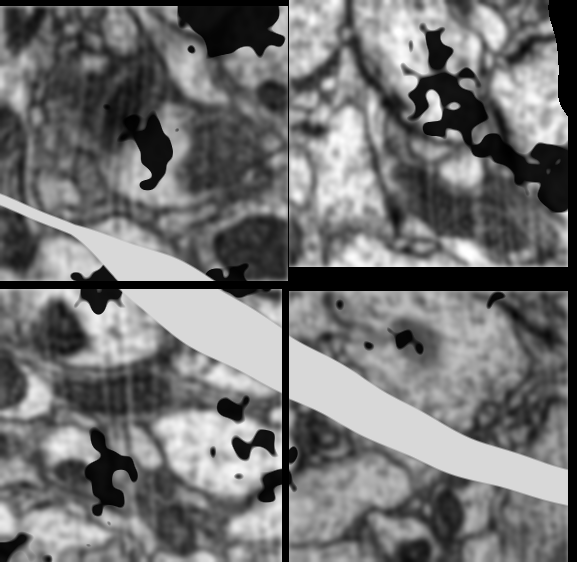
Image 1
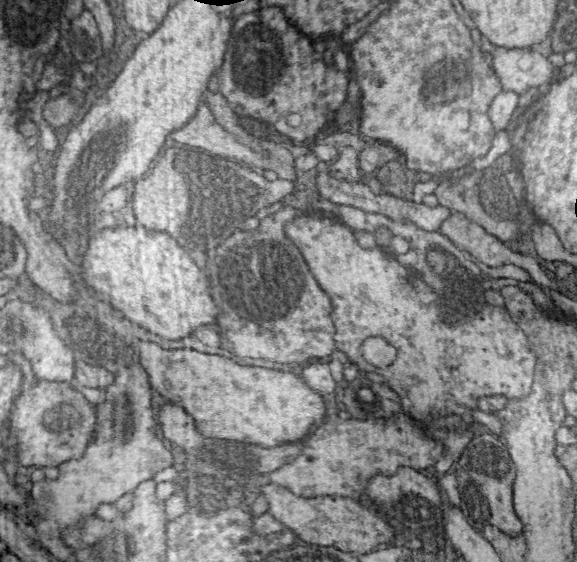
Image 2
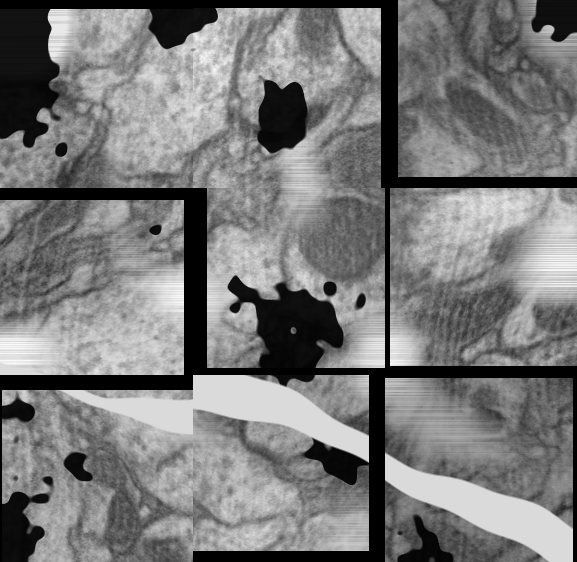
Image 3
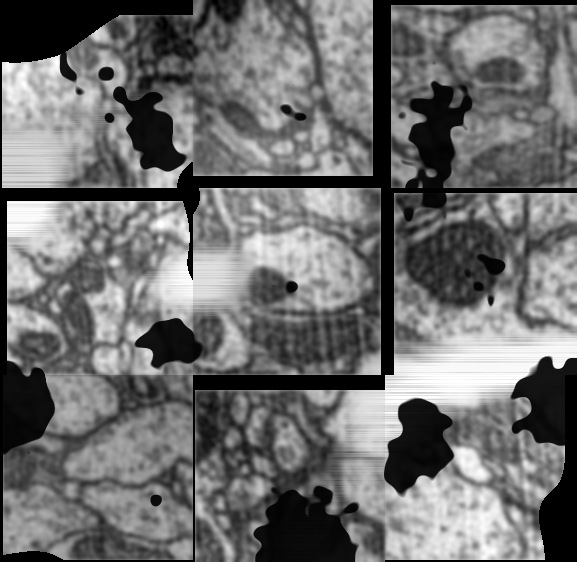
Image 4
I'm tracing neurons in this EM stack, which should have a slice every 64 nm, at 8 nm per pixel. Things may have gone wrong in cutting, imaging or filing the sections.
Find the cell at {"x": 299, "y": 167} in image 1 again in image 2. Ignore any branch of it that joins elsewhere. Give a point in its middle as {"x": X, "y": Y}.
{"x": 443, "y": 368}

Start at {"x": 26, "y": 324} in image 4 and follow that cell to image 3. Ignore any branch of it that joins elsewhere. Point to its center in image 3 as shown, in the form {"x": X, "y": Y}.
{"x": 169, "y": 543}

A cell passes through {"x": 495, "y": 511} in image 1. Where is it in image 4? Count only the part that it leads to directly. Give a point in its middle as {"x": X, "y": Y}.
{"x": 142, "y": 282}

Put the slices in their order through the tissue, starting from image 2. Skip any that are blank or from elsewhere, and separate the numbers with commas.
2, 3, 4, 1

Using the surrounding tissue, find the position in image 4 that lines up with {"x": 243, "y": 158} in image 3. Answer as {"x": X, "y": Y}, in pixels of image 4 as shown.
{"x": 314, "y": 154}

